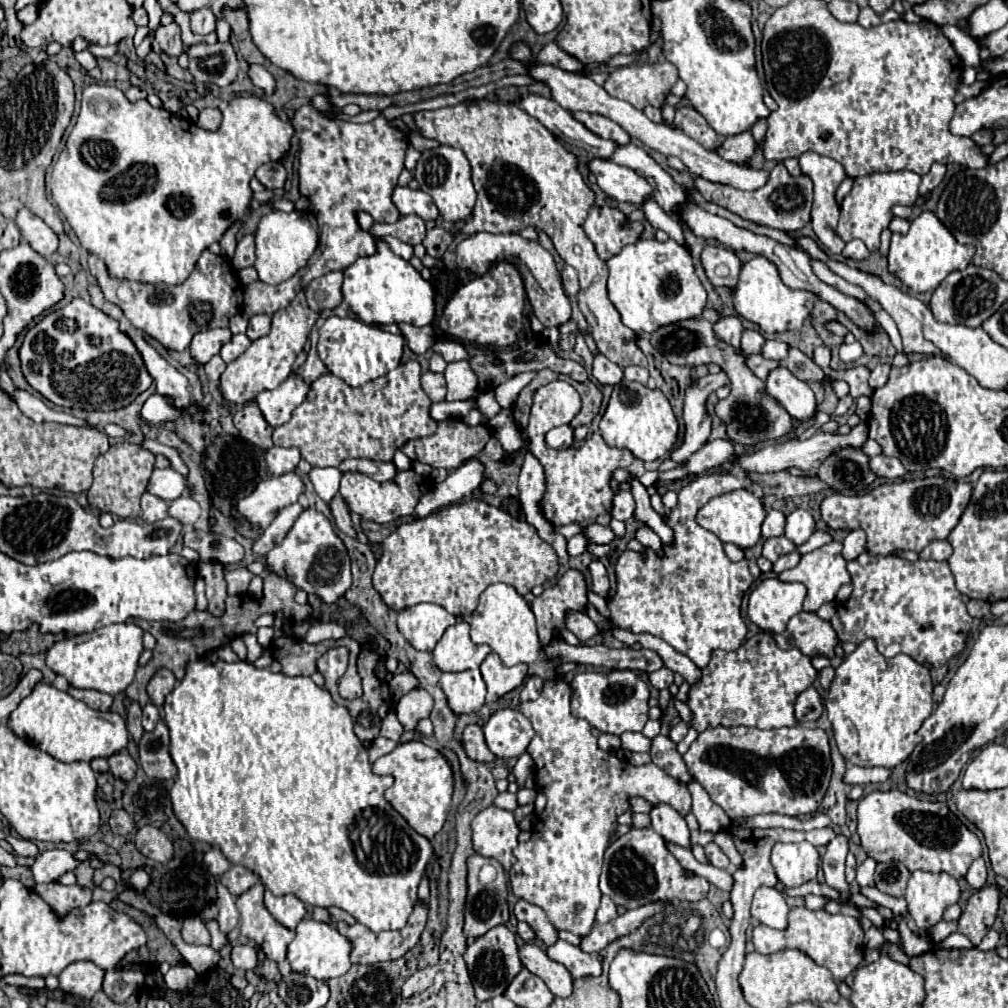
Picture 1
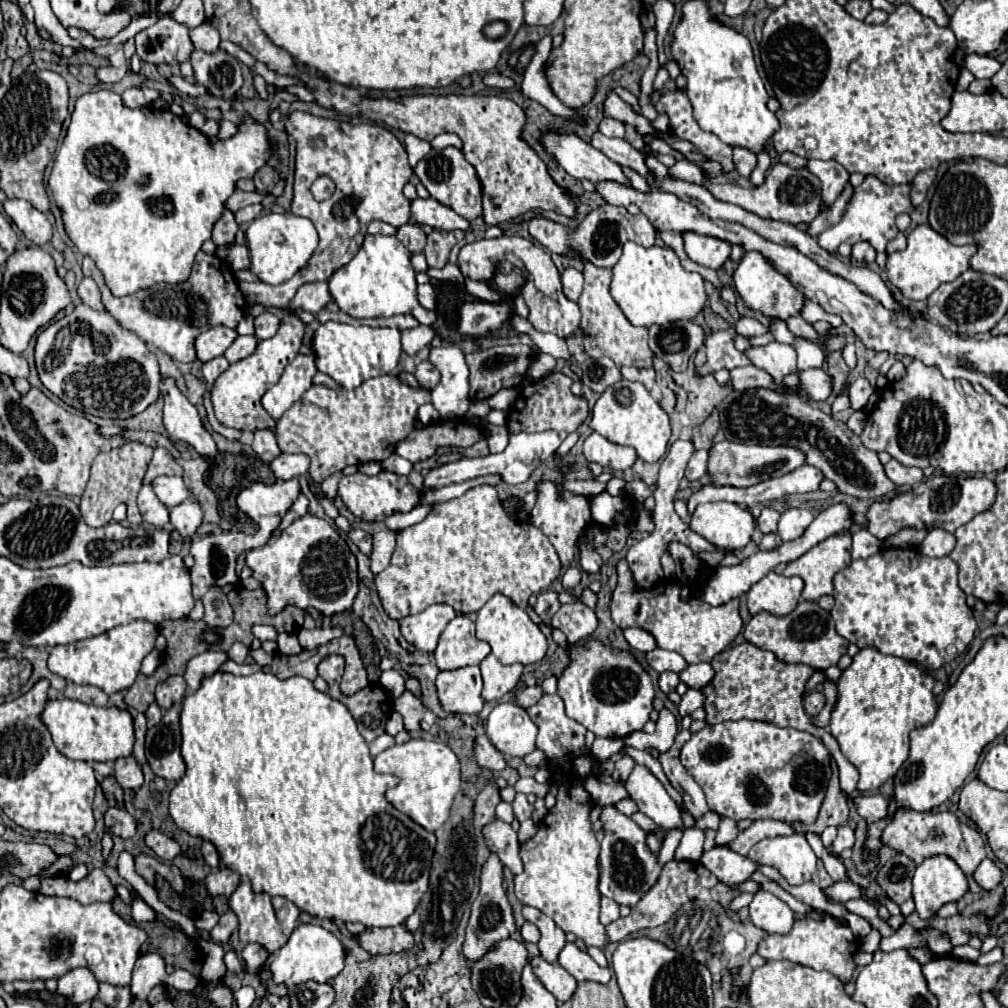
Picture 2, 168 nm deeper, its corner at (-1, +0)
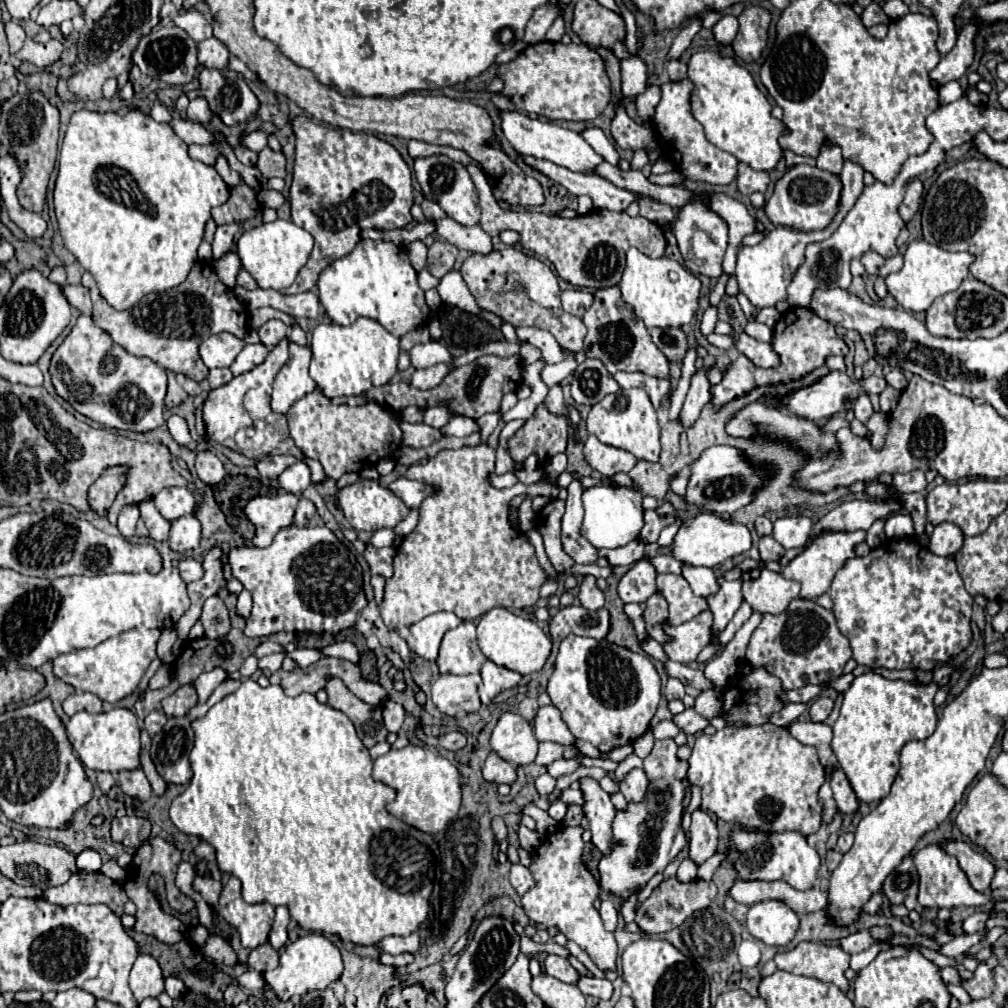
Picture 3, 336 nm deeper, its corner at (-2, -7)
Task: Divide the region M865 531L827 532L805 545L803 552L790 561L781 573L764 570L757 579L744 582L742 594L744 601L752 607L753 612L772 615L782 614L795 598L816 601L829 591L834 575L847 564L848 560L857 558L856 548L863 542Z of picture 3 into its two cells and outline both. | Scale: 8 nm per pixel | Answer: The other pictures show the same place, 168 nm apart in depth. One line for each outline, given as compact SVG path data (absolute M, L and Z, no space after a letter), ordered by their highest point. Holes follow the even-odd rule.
M865 531L857 532L827 532L815 538L811 544L805 545L803 552L781 569L783 578L796 580L801 584L799 597L816 601L829 591L834 575L847 564L848 560L857 558L856 548L863 542Z
M766 569L757 579L744 582L742 594L753 612L777 615L799 598L800 589L801 584L796 580L787 580L781 573Z

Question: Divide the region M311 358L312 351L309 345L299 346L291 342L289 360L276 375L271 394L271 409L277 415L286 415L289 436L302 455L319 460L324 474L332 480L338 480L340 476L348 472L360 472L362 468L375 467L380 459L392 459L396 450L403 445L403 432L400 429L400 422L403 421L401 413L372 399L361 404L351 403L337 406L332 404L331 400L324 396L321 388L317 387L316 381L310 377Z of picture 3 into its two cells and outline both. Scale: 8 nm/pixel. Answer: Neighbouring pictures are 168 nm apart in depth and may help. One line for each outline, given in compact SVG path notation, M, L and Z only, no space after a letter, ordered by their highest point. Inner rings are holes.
M291 342L289 360L276 375L271 394L271 409L277 415L285 415L292 404L317 388L310 377L312 351L309 345L299 346Z
M317 387L310 394L292 404L285 414L289 436L302 455L321 462L327 478L338 480L350 472L360 472L362 468L374 466L380 459L392 459L396 450L403 445L400 412L376 402L366 400L361 404L334 405Z

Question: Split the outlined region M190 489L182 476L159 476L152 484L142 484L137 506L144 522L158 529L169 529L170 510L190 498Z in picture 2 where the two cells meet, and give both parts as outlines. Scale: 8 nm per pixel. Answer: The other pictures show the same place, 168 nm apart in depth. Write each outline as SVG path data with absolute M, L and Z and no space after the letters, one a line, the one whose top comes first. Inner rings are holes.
M159 476L152 482L152 488L159 501L169 510L190 498L190 489L182 476Z
M142 484L141 490L137 494L136 503L144 522L158 527L158 529L169 529L170 510L159 501L152 484Z

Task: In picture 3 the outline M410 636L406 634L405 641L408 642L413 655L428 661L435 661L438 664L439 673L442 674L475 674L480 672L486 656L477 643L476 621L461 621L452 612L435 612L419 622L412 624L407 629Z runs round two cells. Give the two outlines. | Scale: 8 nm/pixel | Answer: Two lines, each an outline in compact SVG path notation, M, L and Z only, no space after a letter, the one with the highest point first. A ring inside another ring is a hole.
M435 612L407 629L405 641L408 642L413 655L428 661L437 660L439 648L444 634L460 625L461 620L452 612Z
M461 621L460 625L454 629L448 630L442 638L436 664L438 664L439 673L442 674L475 674L480 672L486 656L479 648L477 643L477 623L476 621Z

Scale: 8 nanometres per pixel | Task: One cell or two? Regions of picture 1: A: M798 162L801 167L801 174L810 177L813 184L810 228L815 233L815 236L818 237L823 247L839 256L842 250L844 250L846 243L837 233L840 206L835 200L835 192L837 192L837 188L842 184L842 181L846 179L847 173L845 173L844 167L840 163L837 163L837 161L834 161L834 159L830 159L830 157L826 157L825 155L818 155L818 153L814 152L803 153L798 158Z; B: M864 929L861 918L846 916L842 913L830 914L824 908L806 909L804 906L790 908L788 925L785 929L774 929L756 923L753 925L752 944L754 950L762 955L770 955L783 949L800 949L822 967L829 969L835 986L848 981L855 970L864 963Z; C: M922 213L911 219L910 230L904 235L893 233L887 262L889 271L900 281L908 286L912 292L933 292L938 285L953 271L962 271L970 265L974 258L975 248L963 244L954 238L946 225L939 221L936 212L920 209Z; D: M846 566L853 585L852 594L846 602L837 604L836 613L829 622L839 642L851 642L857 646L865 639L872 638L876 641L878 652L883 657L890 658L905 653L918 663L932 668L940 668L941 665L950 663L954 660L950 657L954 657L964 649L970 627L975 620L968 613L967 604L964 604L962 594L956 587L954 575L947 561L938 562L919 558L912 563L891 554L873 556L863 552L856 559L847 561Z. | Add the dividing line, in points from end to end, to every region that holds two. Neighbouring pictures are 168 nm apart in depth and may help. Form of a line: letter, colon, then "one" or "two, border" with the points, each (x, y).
A: one
B: one
C: one
D: one

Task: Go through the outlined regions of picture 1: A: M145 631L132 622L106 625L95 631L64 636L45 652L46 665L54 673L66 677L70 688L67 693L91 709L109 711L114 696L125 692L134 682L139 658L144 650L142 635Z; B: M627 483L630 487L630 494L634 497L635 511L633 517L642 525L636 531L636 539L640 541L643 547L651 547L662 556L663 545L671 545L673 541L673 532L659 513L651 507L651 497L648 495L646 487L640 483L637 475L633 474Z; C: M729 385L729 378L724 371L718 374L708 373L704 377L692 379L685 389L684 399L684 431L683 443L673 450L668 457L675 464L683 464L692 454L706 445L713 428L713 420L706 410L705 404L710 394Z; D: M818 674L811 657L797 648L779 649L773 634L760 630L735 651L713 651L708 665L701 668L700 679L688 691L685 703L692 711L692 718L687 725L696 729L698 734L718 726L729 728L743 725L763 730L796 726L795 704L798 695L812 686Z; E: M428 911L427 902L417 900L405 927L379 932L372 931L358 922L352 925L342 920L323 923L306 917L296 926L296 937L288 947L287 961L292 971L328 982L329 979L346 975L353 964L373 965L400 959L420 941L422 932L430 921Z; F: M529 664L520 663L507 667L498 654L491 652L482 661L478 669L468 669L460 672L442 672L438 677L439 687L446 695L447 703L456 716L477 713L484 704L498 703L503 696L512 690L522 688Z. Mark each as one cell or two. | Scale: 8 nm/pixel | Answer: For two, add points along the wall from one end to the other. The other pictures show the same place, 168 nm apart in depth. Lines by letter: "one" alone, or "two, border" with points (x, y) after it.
A: two, border (70, 686), (94, 688), (113, 696)
B: two, border (642, 524), (647, 524), (663, 544)
C: one
D: one
E: two, border (334, 922), (337, 930), (353, 945), (350, 954), (350, 960), (353, 963)
F: two, border (479, 667), (481, 677), (486, 685), (485, 703)

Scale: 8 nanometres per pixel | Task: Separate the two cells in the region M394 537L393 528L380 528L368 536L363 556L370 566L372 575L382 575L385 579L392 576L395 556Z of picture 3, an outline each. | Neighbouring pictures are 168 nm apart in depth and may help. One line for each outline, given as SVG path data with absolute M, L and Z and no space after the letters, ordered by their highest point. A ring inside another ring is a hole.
M380 528L380 530L368 536L367 542L376 546L376 548L393 547L394 537L393 528Z
M366 541L363 556L368 563L372 575L382 575L385 579L393 574L393 558L395 547L376 548Z

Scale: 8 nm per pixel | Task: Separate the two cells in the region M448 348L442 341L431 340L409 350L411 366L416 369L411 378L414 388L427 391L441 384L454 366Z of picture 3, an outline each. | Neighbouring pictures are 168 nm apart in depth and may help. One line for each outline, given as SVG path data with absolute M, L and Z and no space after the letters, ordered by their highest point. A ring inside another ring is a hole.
M435 340L418 344L409 350L411 366L415 369L424 369L436 364L444 364L452 368L454 358L448 348L442 341Z
M436 364L430 368L416 369L412 376L411 384L414 388L422 391L431 390L439 386L442 379L449 374L451 368L444 364Z

